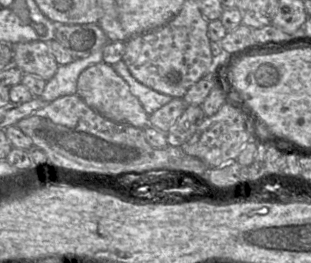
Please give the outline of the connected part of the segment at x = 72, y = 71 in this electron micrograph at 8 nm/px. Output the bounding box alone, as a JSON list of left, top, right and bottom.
[40,48,103,103]

